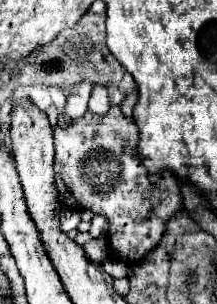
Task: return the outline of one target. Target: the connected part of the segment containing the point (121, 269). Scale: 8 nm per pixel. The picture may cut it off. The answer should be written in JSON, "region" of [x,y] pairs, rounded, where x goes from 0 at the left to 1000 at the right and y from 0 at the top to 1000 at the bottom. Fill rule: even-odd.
{"region":[[[475,862],[475,882],[521,908],[521,914],[576,914],[594,882],[567,862]]]}

